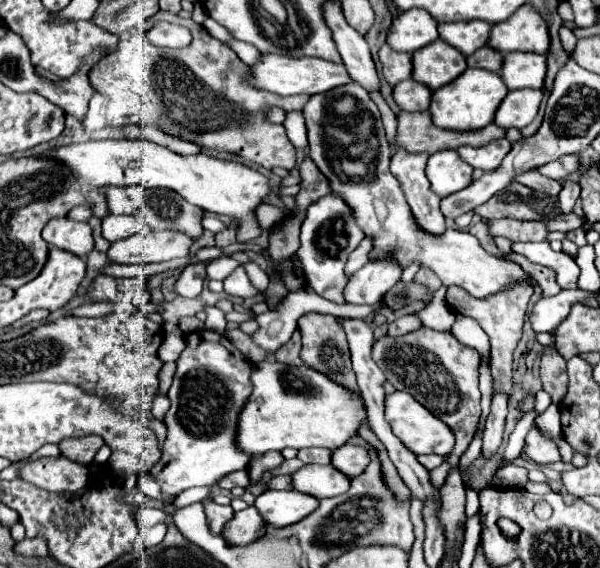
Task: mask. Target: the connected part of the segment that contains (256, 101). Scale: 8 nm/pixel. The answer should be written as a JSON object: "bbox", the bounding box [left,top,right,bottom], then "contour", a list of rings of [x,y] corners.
{"bbox":[89,19,309,171],"contour":[[[193,19],[187,21],[193,33],[193,41],[185,49],[165,49],[155,47],[143,31],[125,31],[119,35],[117,51],[103,57],[89,73],[89,81],[93,81],[93,89],[107,97],[107,123],[111,127],[125,127],[125,125],[155,125],[161,131],[175,135],[179,139],[191,141],[205,149],[225,151],[239,155],[241,159],[253,161],[265,169],[283,167],[291,171],[295,167],[295,147],[287,139],[283,125],[271,125],[263,117],[265,105],[279,105],[287,111],[301,111],[309,97],[281,97],[267,91],[257,91],[243,83],[243,73],[247,65],[221,41],[213,39],[203,25],[195,23]]]}

